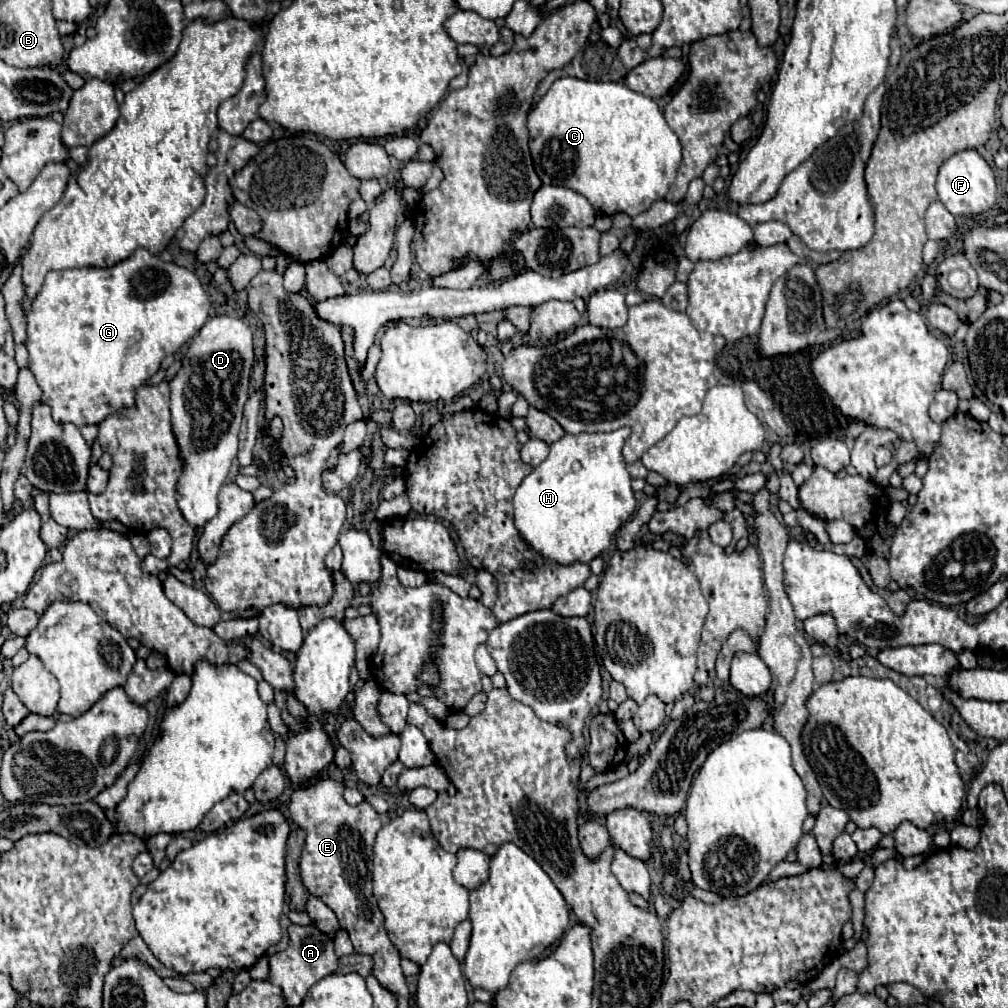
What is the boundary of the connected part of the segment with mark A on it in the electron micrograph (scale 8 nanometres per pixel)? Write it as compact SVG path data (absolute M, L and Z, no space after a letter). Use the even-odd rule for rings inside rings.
M289 926L289 946L283 952L277 952L269 958L269 982L283 990L283 1000L289 1006L299 1006L309 992L309 988L319 982L323 976L329 976L337 970L337 956L333 950L333 940L311 926Z

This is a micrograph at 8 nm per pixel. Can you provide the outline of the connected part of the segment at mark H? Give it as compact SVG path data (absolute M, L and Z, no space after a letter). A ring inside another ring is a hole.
M627 426L611 434L565 434L561 440L551 444L549 456L519 484L513 496L515 528L535 552L541 552L541 556L545 556L547 560L569 566L575 562L589 564L609 548L611 538L627 520L631 520L637 508L631 490L631 478L621 454L621 448L629 434L631 428Z

